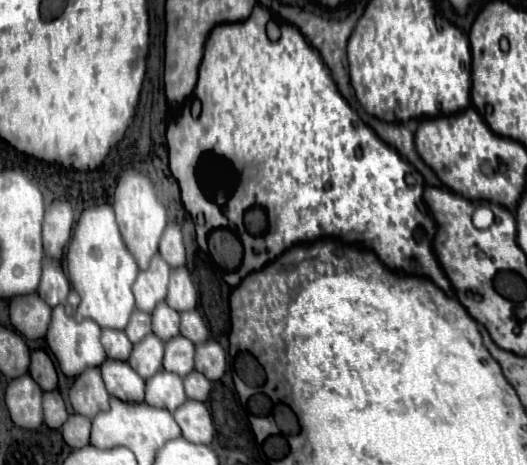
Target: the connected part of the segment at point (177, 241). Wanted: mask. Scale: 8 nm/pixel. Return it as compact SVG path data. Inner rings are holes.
M168 224L162 240L160 240L160 256L168 262L170 268L176 266L186 266L186 254L184 254L184 244L182 244L182 232L178 224Z

